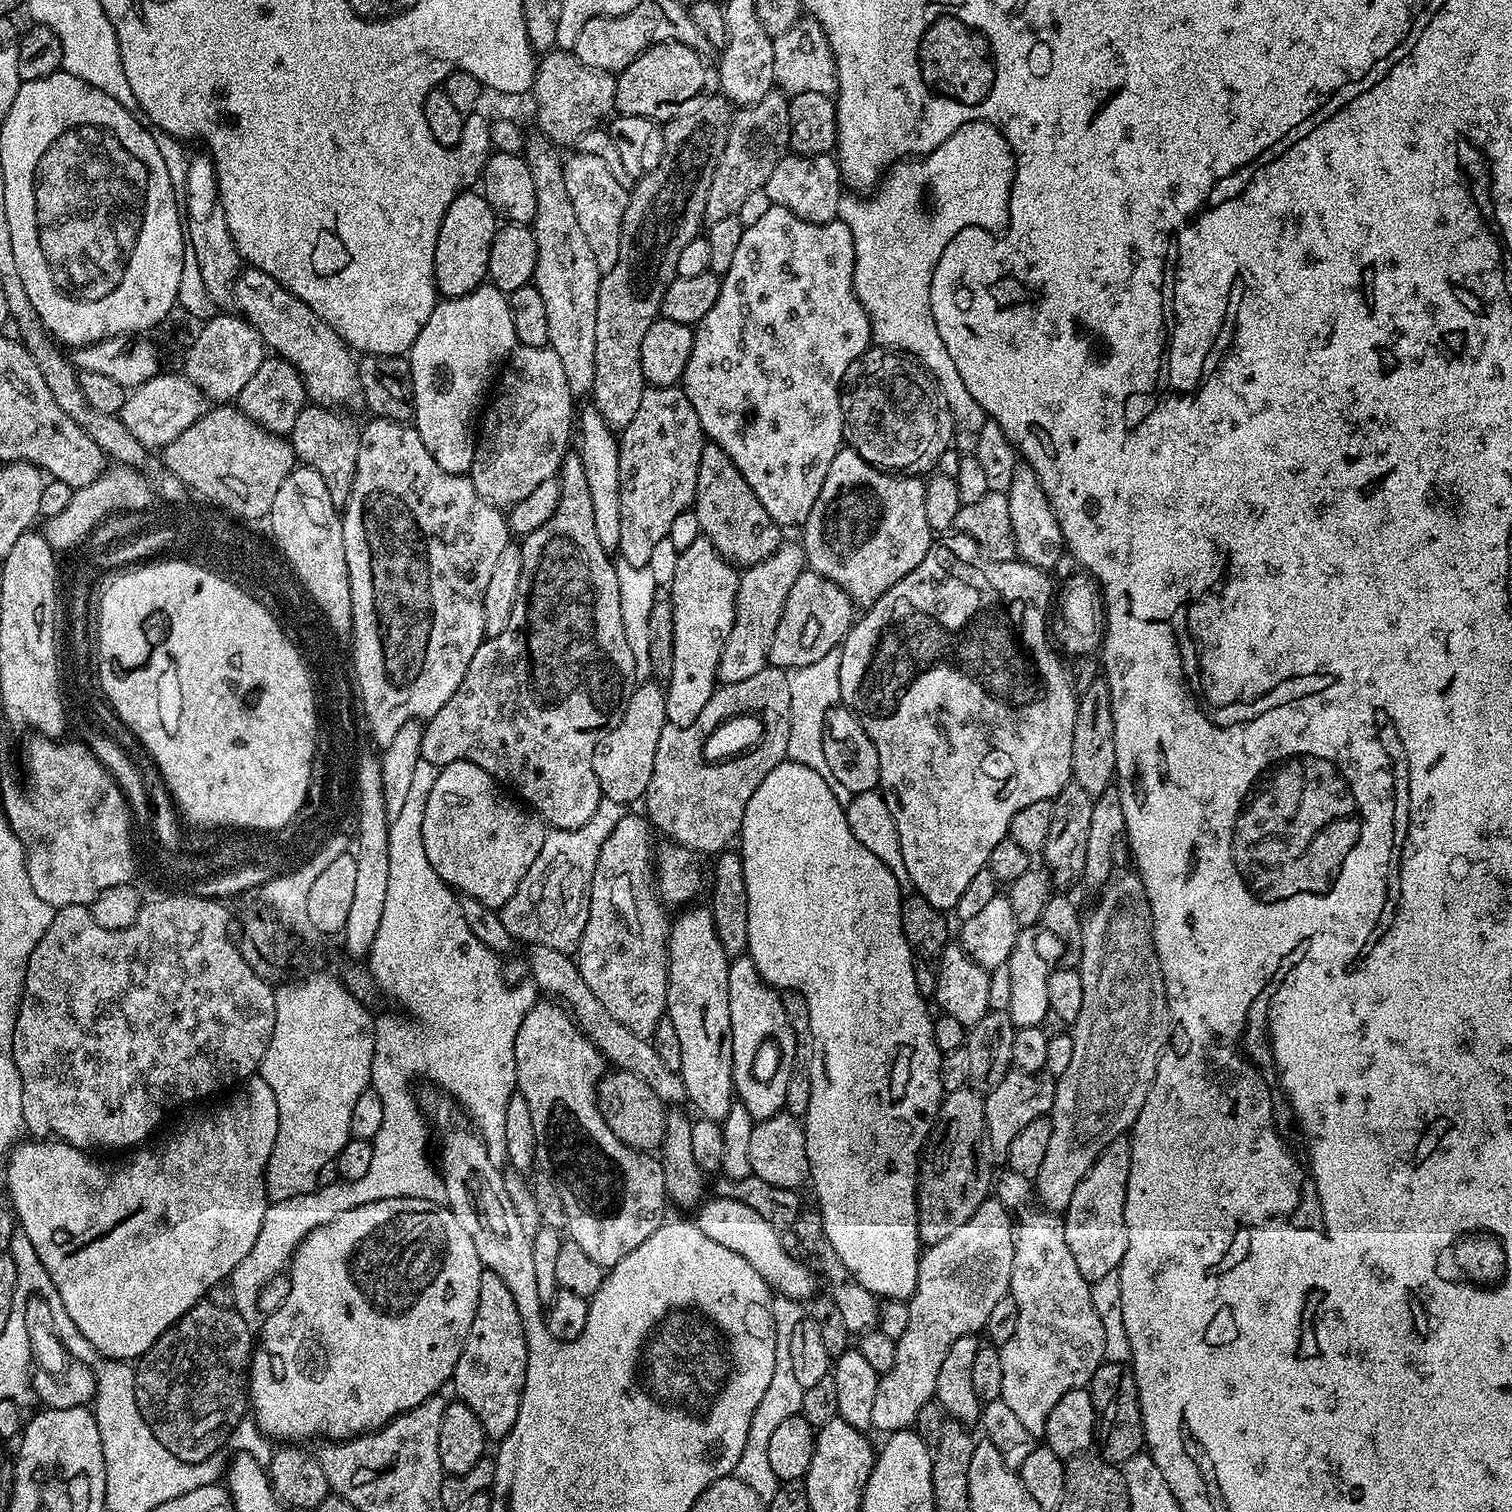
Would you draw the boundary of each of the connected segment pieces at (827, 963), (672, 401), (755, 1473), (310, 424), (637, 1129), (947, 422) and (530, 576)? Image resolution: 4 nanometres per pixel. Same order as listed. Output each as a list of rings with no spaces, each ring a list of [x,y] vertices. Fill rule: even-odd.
[[[785,759],[766,778],[762,778],[762,786],[750,798],[746,806],[746,814],[742,818],[740,835],[738,837],[738,853],[744,861],[746,882],[747,921],[749,923],[749,940],[747,955],[752,957],[754,966],[758,966],[758,974],[767,984],[777,990],[793,988],[802,994],[810,1014],[810,1026],[807,1031],[812,1033],[812,1065],[810,1066],[810,1100],[808,1109],[804,1111],[802,1123],[806,1134],[806,1158],[808,1159],[808,1175],[810,1188],[816,1191],[815,1203],[822,1218],[824,1240],[832,1247],[834,1255],[840,1259],[840,1264],[849,1272],[853,1281],[865,1287],[877,1298],[907,1298],[914,1294],[914,1286],[918,1282],[918,1266],[922,1255],[922,1245],[918,1234],[916,1221],[916,1174],[920,1170],[920,1158],[924,1144],[932,1133],[932,1125],[940,1112],[941,1103],[946,1095],[940,1077],[941,1053],[934,1042],[932,1022],[933,1013],[928,1013],[929,1001],[918,990],[914,982],[914,966],[912,951],[906,942],[906,934],[902,930],[900,917],[900,902],[902,886],[887,872],[888,867],[880,858],[874,858],[848,825],[848,814],[845,805],[834,798],[822,784],[822,774],[812,772],[810,766],[802,766],[798,762]]]
[[[645,387],[638,414],[619,433],[620,515],[619,559],[634,567],[648,567],[650,554],[658,542],[668,539],[668,531],[678,514],[689,511],[696,502],[698,462],[706,437],[686,398],[683,387]]]
[[[776,1344],[776,1353],[774,1354],[774,1378],[770,1378],[770,1390],[762,1398],[754,1418],[750,1422],[750,1430],[746,1434],[746,1446],[742,1446],[742,1458],[738,1458],[738,1466],[735,1470],[735,1476],[758,1498],[765,1502],[774,1498],[778,1494],[778,1486],[781,1480],[776,1477],[774,1470],[770,1466],[770,1438],[774,1435],[780,1423],[786,1422],[786,1418],[799,1416],[802,1410],[802,1394],[805,1388],[798,1383],[798,1378],[794,1378],[794,1362],[790,1362],[790,1346],[788,1344]]]
[[[309,403],[298,414],[294,421],[294,430],[290,433],[292,449],[297,461],[303,467],[318,470],[322,474],[322,482],[326,482],[326,490],[330,490],[330,498],[338,506],[342,506],[350,498],[350,490],[354,486],[354,474],[358,470],[358,442],[360,441],[360,428],[348,416],[343,416],[343,411],[332,406],[321,406]]]
[[[609,1071],[596,1088],[596,1105],[606,1126],[614,1130],[614,1138],[640,1152],[652,1154],[659,1149],[666,1130],[666,1105],[650,1086],[646,1086],[646,1082],[642,1082],[642,1078],[629,1072]]]
[[[869,350],[860,359],[855,360],[850,366],[847,376],[844,378],[840,390],[840,405],[844,411],[844,439],[847,447],[854,449],[866,462],[870,462],[875,468],[882,468],[897,474],[928,474],[939,465],[942,454],[947,448],[953,447],[952,443],[952,415],[950,406],[946,406],[946,398],[940,392],[936,379],[928,373],[927,368],[919,360],[899,350]]]
[[[558,498],[558,510],[538,530],[523,537],[520,544],[522,550],[522,578],[518,578],[518,594],[514,602],[514,610],[510,610],[510,622],[506,622],[506,630],[497,636],[489,636],[483,644],[474,650],[474,658],[470,658],[470,666],[466,666],[466,678],[454,690],[450,702],[438,710],[424,724],[422,734],[422,750],[420,759],[443,766],[455,760],[465,760],[490,774],[505,789],[511,790],[531,811],[537,813],[545,825],[562,830],[574,830],[578,826],[586,826],[590,822],[594,810],[598,810],[600,787],[594,774],[594,746],[604,737],[606,732],[614,730],[618,722],[622,722],[622,714],[626,714],[626,706],[632,697],[632,691],[638,683],[635,676],[634,652],[630,650],[625,639],[622,625],[621,603],[619,602],[618,574],[613,557],[598,542],[598,530],[594,526],[594,506],[588,500],[562,500]]]

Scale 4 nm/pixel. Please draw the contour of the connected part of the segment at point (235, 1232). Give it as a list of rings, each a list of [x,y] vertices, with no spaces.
[[[259,1074],[249,1076],[232,1094],[225,1104],[208,1108],[205,1112],[190,1117],[185,1122],[184,1129],[174,1133],[169,1140],[164,1140],[161,1144],[149,1143],[147,1146],[137,1147],[131,1153],[132,1160],[126,1161],[125,1164],[99,1164],[92,1157],[95,1155],[55,1138],[28,1138],[28,1141],[25,1139],[17,1143],[6,1157],[8,1173],[5,1174],[4,1180],[8,1183],[8,1196],[12,1199],[10,1208],[18,1221],[19,1231],[26,1238],[30,1238],[38,1258],[42,1258],[42,1266],[46,1266],[62,1298],[62,1306],[66,1306],[66,1314],[74,1318],[74,1326],[78,1326],[78,1330],[86,1334],[89,1345],[95,1351],[97,1348],[101,1357],[132,1362],[143,1356],[175,1320],[182,1318],[186,1310],[190,1310],[207,1297],[212,1285],[219,1280],[227,1280],[232,1275],[234,1266],[238,1266],[238,1262],[242,1262],[242,1258],[250,1254],[250,1246],[254,1246],[254,1241],[258,1239],[258,1230],[262,1230],[262,1218],[266,1218],[270,1203],[268,1191],[264,1188],[264,1171],[268,1165],[270,1150],[274,1150],[274,1142],[278,1138],[278,1101],[274,1098],[274,1090],[266,1086]]]

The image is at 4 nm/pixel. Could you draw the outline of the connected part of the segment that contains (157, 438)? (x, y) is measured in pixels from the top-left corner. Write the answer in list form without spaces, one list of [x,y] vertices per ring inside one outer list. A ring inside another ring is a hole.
[[[161,371],[159,376],[150,378],[145,384],[139,384],[136,388],[131,389],[124,397],[124,405],[120,407],[119,418],[142,442],[142,446],[149,450],[163,446],[164,441],[171,440],[182,434],[184,430],[190,430],[194,422],[204,415],[206,411],[206,398],[188,381],[188,377],[183,374]]]

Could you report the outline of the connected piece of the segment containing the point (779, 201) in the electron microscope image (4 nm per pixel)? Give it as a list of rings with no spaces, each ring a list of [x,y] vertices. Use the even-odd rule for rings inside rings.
[[[785,154],[780,157],[778,166],[774,166],[774,174],[764,183],[762,191],[770,198],[770,202],[790,210],[798,218],[815,224],[825,224],[838,217],[838,202],[842,195],[842,177],[840,166],[835,155],[827,156],[797,156]]]

